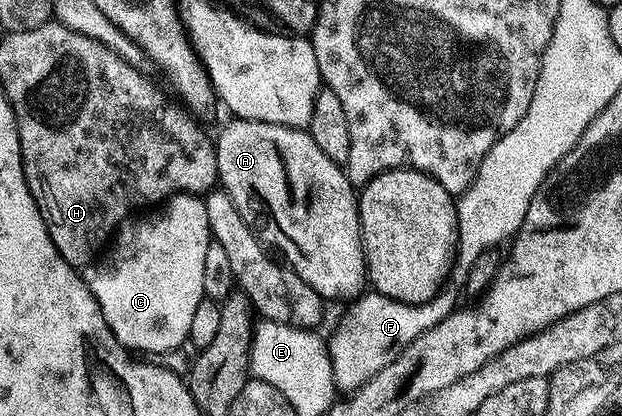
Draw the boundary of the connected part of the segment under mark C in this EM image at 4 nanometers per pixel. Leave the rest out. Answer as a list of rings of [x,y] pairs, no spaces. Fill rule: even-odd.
[[[184,193],[171,195],[156,209],[145,214],[149,213],[142,219],[130,217],[123,220],[104,254],[84,268],[83,278],[111,333],[122,347],[133,353],[150,351],[153,355],[161,355],[164,351],[175,350],[181,342],[184,344],[188,340],[191,316],[199,301],[206,298],[203,265],[207,261],[211,236],[204,198]]]

